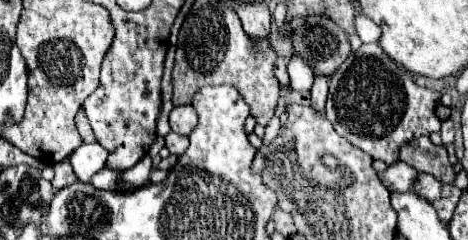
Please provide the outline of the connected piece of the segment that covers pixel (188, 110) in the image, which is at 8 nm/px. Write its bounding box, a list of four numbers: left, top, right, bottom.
[170,106,198,136]

